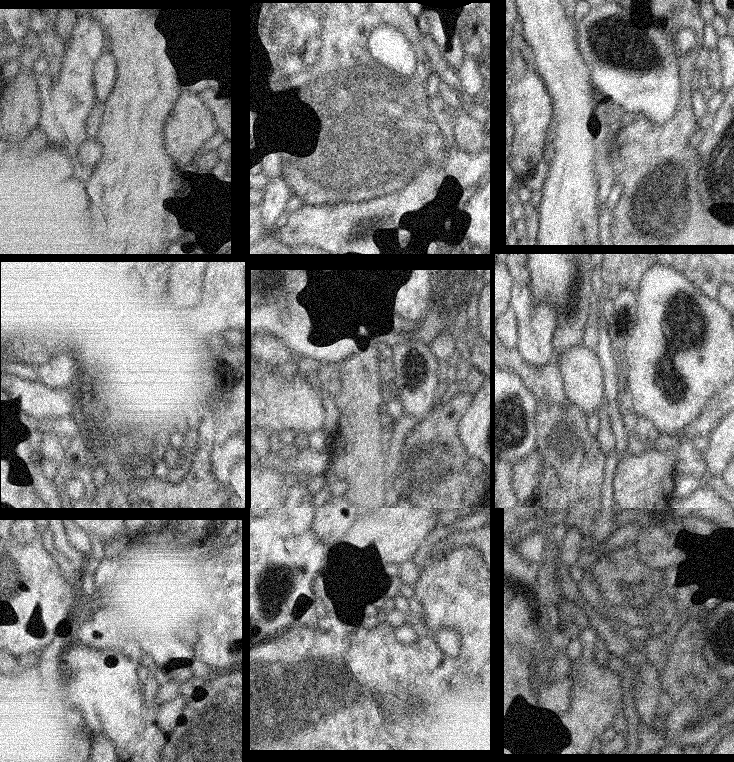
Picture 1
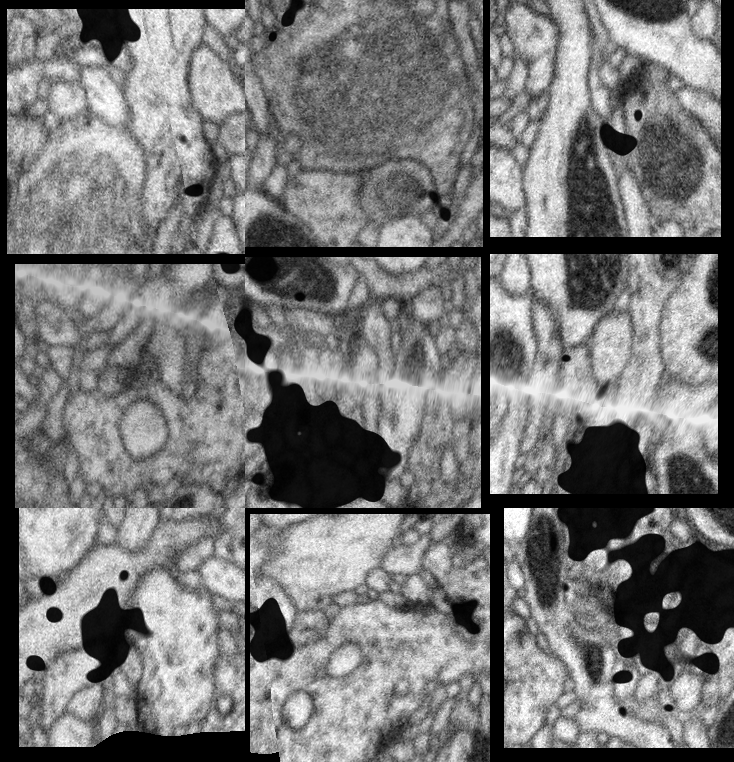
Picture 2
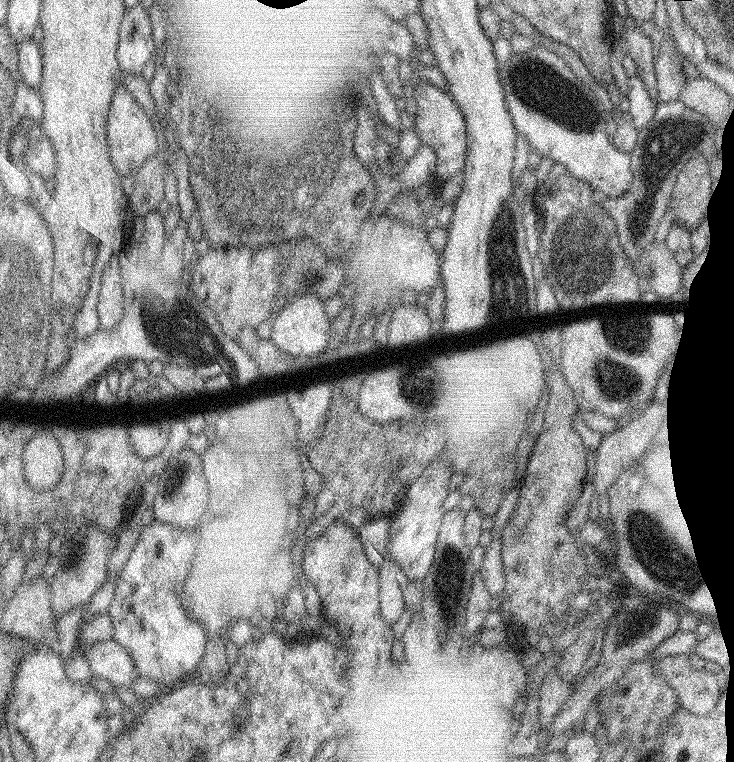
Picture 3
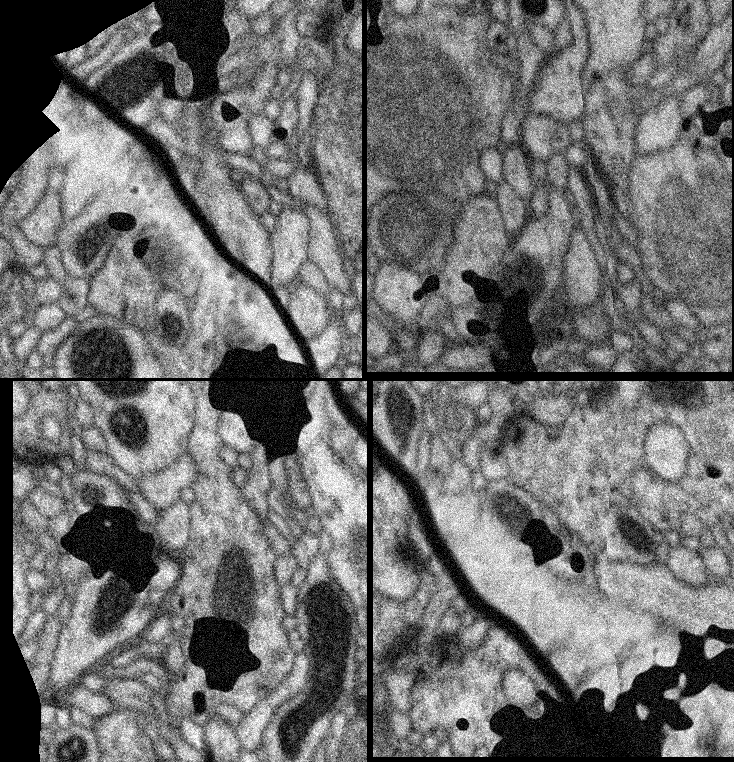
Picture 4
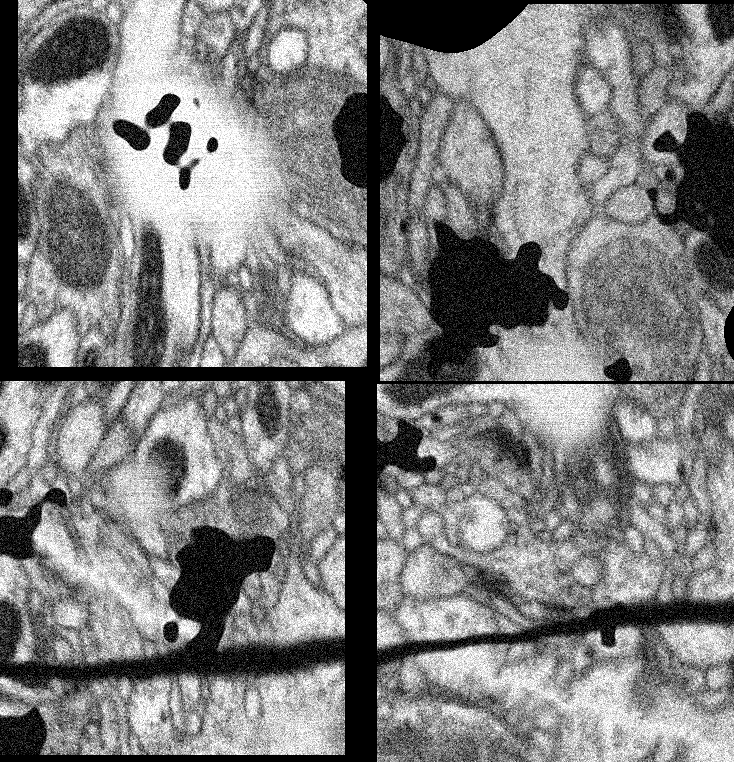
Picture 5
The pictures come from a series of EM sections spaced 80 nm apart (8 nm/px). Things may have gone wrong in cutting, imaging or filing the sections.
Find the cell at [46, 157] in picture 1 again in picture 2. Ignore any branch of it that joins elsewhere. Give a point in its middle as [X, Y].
[67, 99]

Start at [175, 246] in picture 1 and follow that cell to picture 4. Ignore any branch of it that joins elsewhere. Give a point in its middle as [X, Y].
[583, 281]

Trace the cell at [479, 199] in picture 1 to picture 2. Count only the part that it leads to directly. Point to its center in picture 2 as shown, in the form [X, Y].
[503, 175]

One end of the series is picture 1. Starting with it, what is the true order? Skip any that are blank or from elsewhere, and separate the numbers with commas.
1, 5, 3, 2, 4

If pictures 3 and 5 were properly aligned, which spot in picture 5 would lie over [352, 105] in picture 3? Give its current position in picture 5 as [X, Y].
[252, 105]

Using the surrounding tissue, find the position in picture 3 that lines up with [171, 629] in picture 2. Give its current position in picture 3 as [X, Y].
[66, 719]

